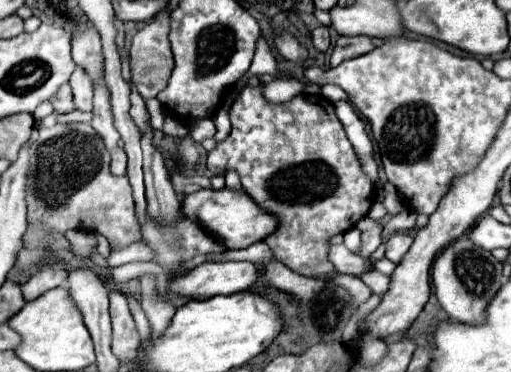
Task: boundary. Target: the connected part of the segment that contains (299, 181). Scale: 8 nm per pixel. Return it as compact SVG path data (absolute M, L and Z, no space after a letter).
M263 83L257 87L245 87L233 107L231 107L231 125L233 131L223 143L207 157L207 169L213 175L225 175L229 171L237 171L247 195L265 211L269 211L277 219L277 229L271 237L265 237L265 243L271 247L273 255L293 269L299 275L315 277L315 275L329 275L331 283L341 285L349 291L353 299L353 313L369 299L371 289L355 275L341 275L333 263L329 261L329 237L349 231L363 219L375 199L375 185L361 173L361 165L357 155L343 131L341 121L335 115L333 103L323 95L309 95L301 93L285 103L271 103L263 97Z

